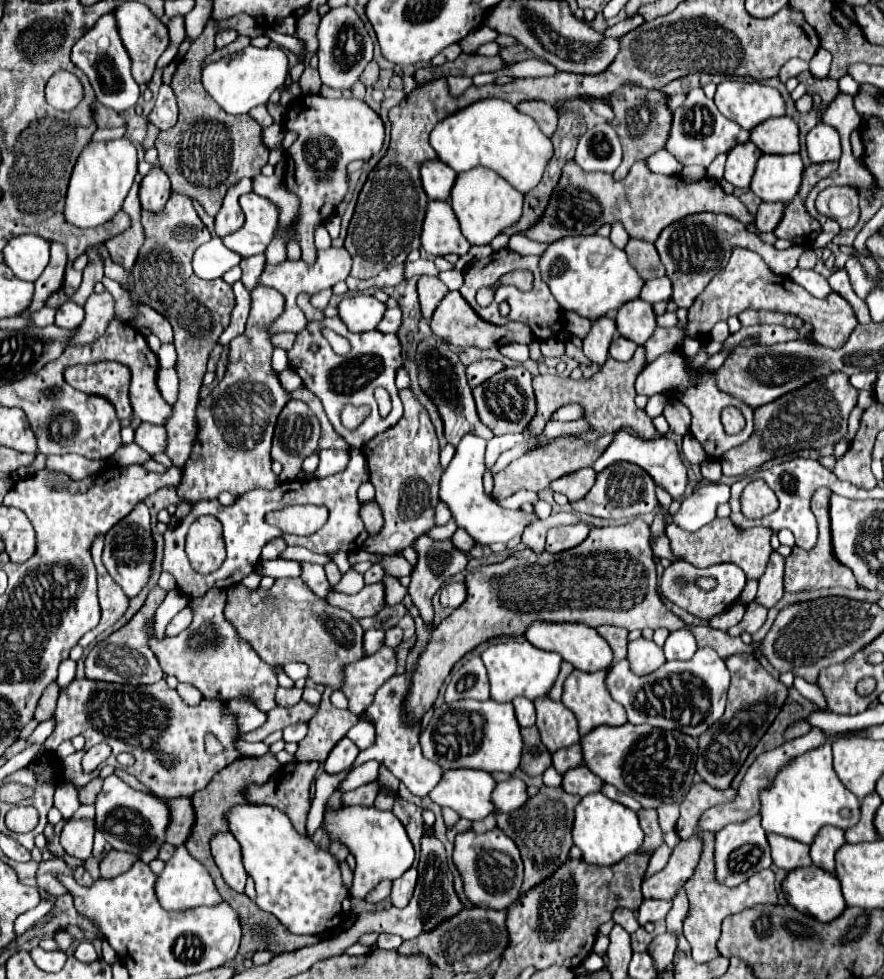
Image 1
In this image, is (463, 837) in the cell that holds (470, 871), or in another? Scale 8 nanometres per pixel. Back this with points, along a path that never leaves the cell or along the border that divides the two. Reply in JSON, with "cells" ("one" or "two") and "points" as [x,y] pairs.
{"cells":"one","points":[[466,854]]}

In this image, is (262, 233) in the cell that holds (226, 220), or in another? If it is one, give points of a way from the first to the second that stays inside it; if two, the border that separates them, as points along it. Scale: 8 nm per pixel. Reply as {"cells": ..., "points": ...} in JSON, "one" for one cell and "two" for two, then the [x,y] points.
{"cells":"two","points":[[223,237],[235,234],[243,228],[246,215],[240,206],[239,199],[243,195],[253,193]]}

